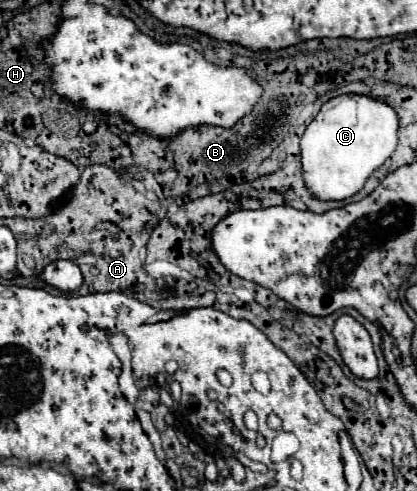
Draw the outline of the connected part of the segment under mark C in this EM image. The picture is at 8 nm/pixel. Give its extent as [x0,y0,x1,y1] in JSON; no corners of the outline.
[301,93,399,201]

